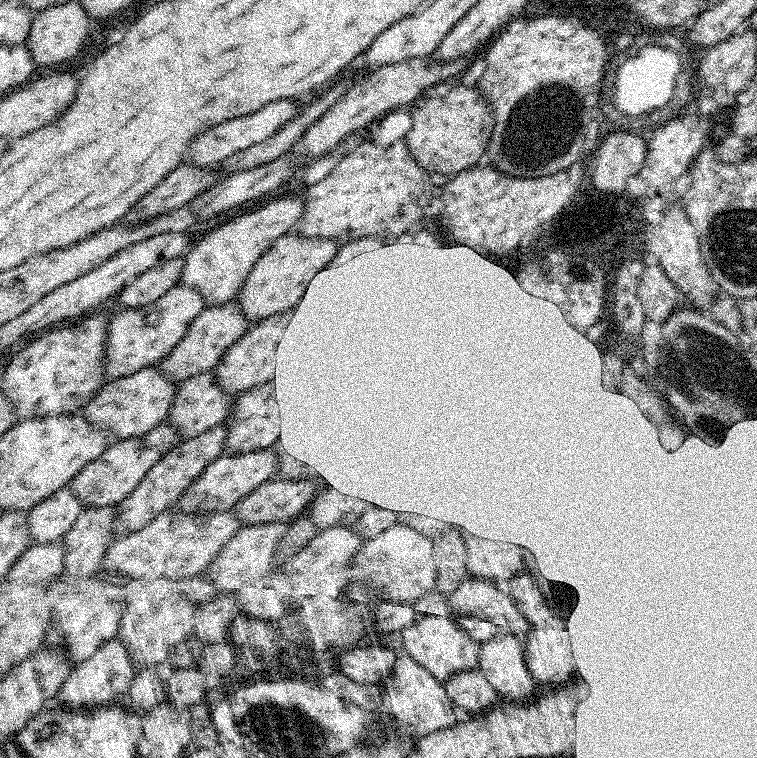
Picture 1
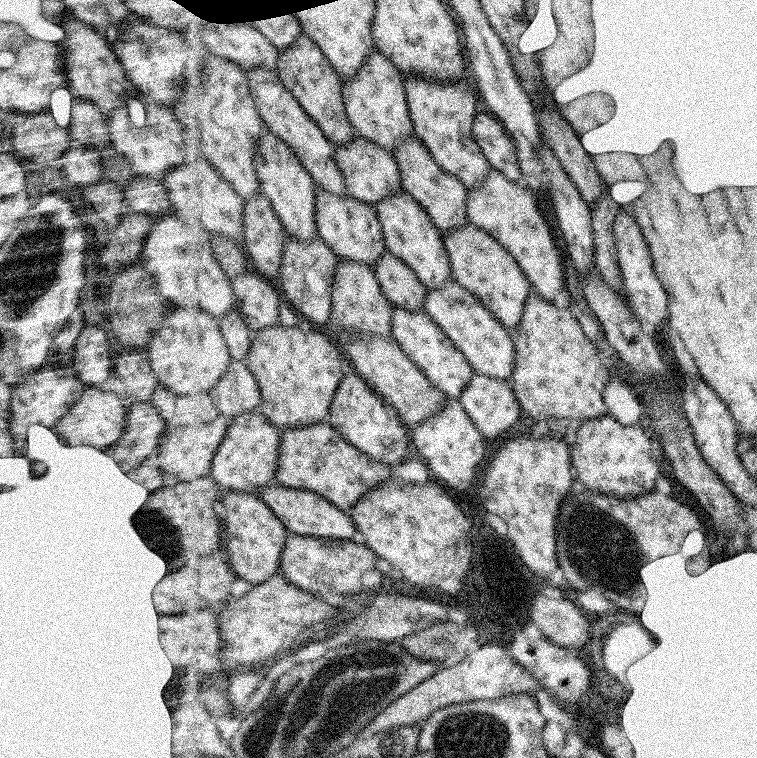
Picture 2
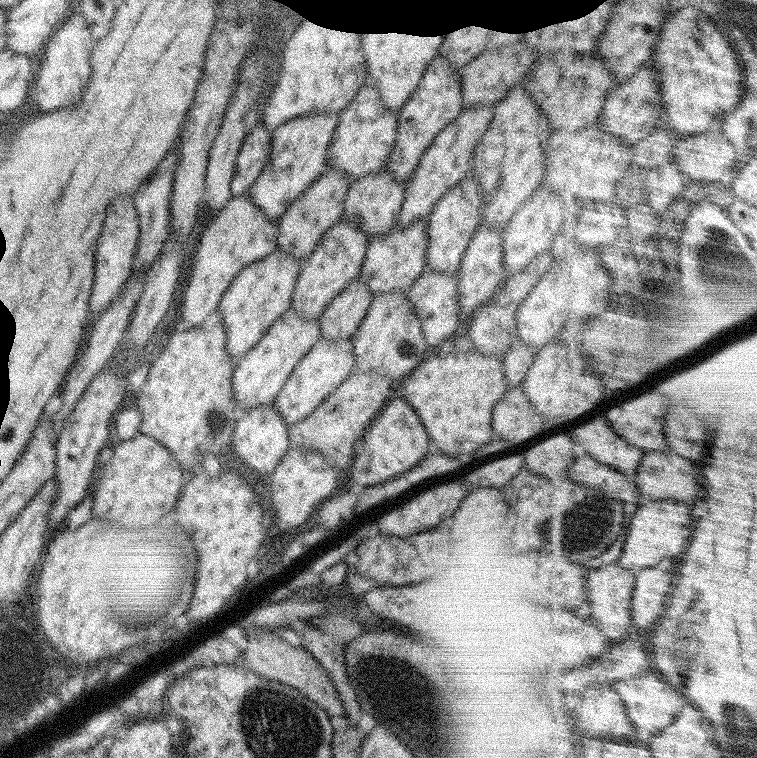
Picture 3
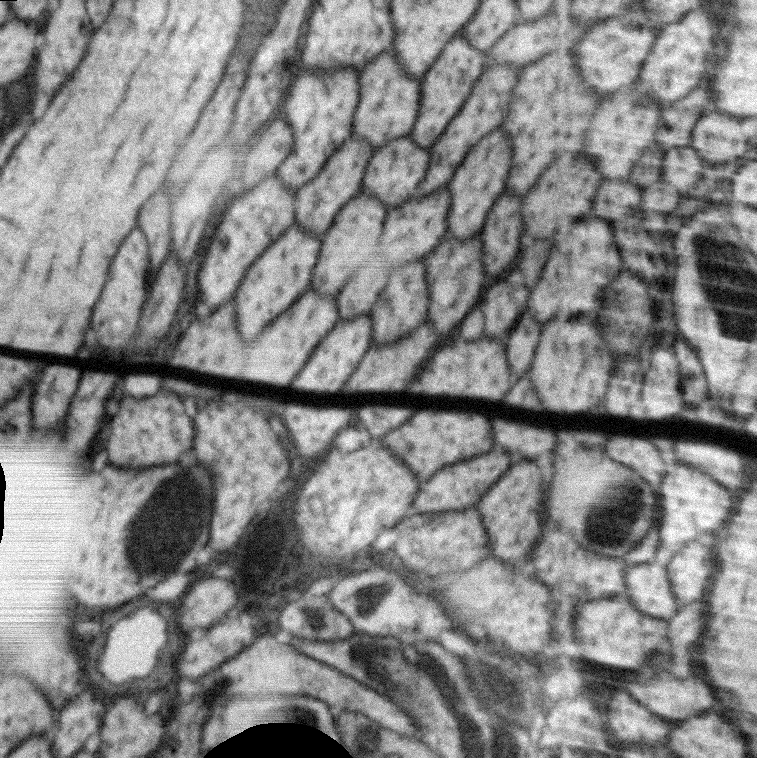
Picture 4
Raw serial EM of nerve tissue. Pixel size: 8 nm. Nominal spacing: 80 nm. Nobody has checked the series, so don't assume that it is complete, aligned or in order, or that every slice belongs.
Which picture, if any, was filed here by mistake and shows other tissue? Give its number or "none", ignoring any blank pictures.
none

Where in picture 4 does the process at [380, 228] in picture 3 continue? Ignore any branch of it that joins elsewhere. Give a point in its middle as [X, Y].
[393, 175]

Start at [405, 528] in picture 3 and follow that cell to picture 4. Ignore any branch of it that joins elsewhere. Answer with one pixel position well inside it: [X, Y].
[457, 488]

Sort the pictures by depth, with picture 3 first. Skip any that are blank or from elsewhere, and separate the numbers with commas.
3, 1, 2, 4

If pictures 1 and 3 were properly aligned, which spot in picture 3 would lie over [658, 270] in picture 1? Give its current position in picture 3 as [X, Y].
[292, 638]

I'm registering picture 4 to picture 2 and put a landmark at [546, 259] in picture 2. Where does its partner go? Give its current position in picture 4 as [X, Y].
[208, 274]

